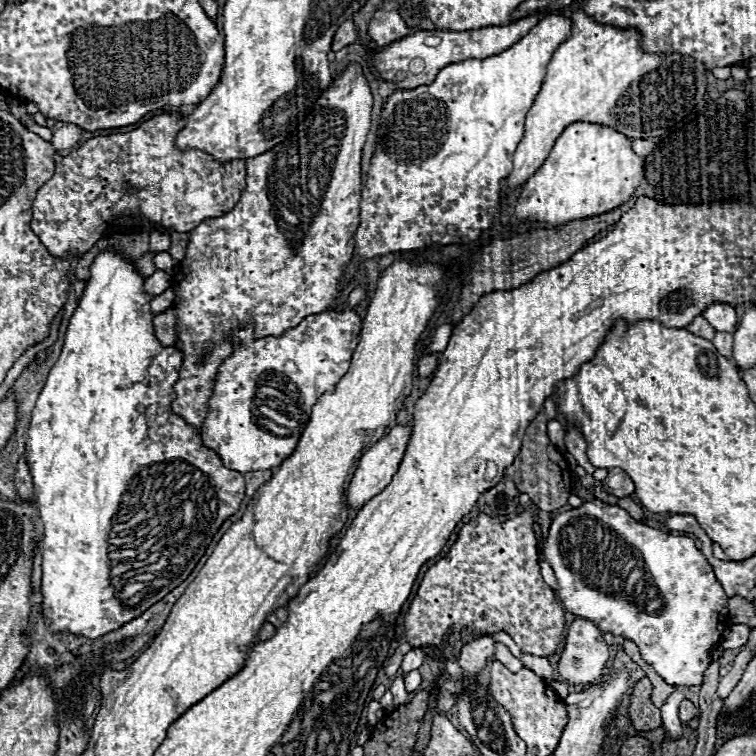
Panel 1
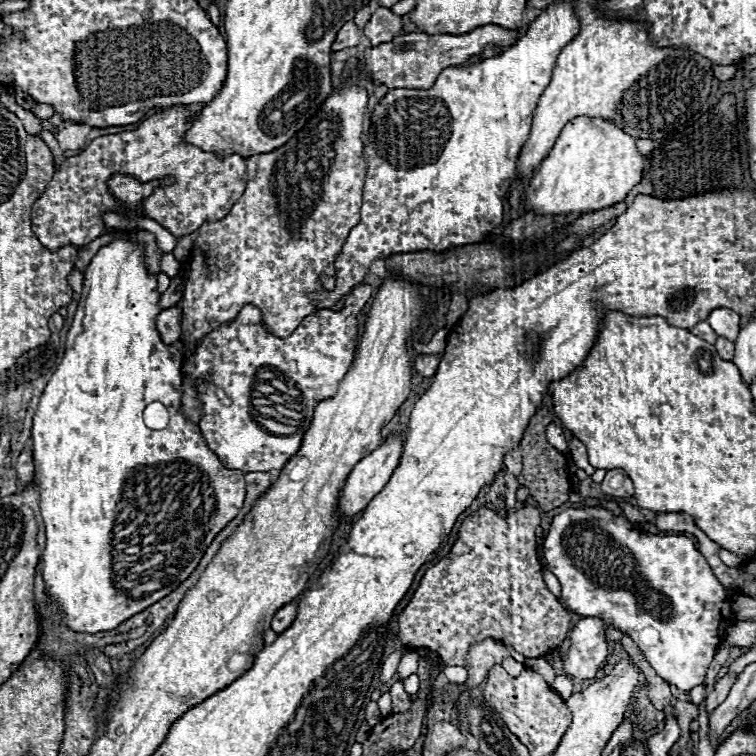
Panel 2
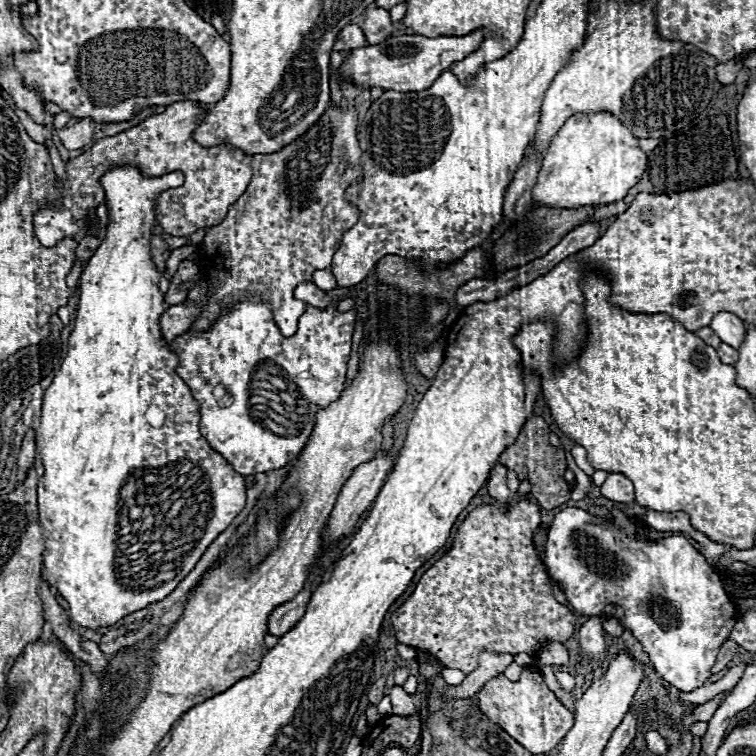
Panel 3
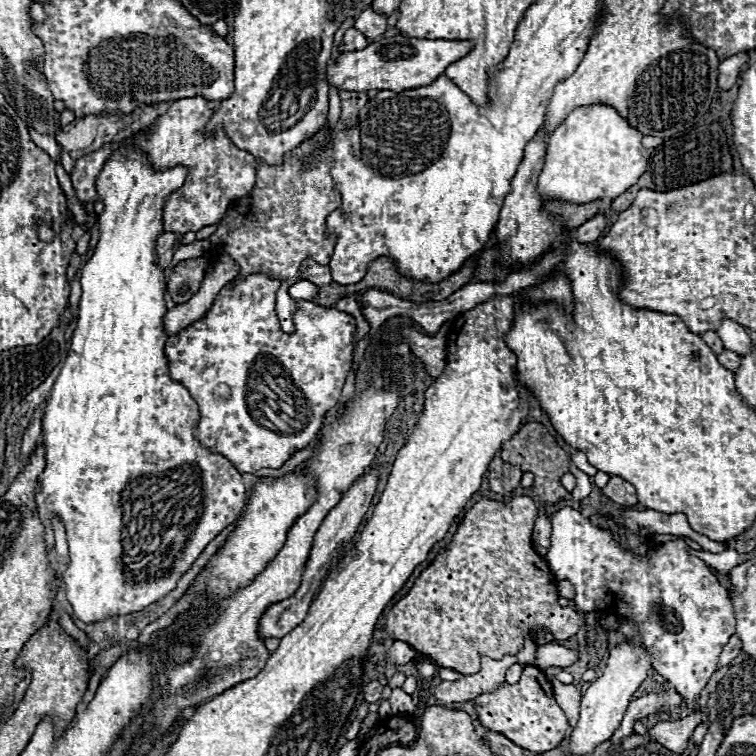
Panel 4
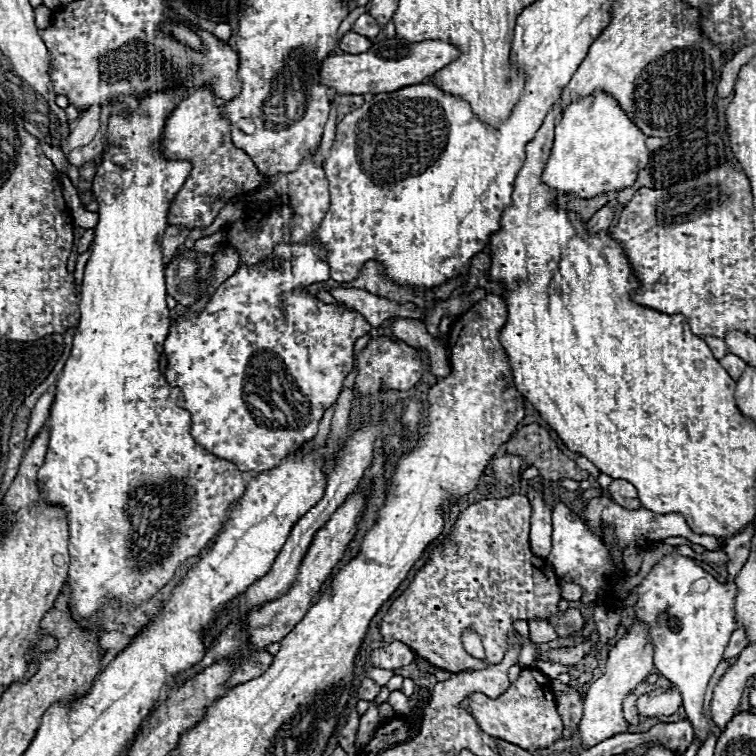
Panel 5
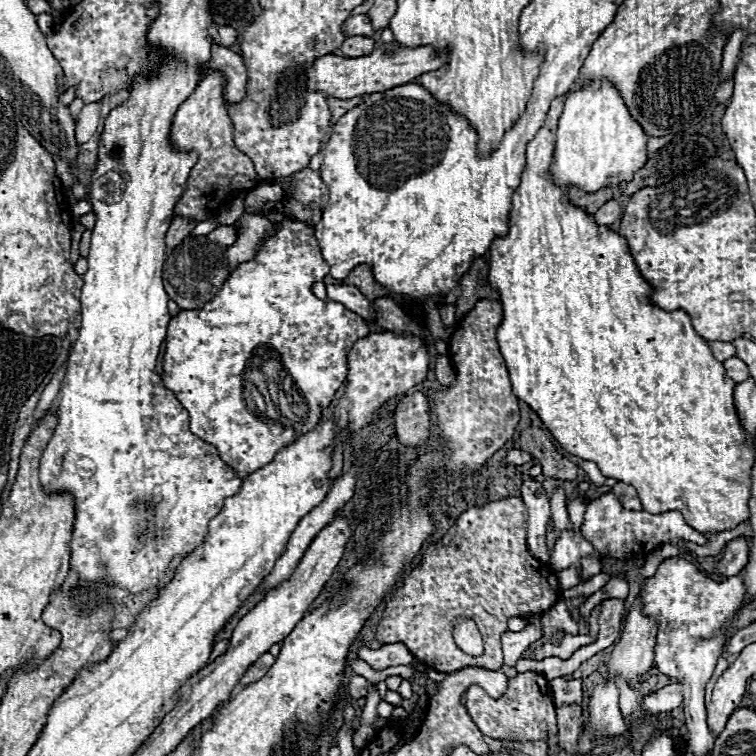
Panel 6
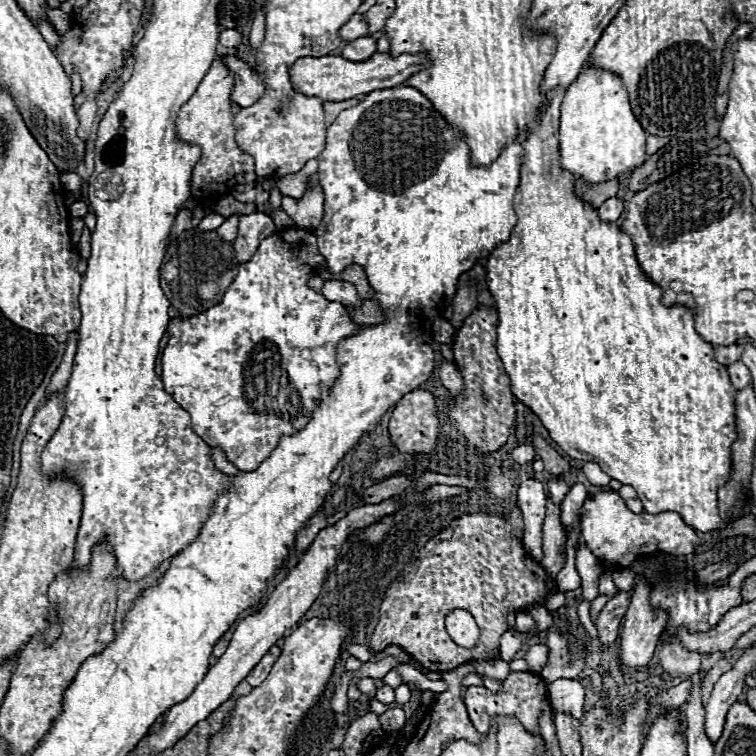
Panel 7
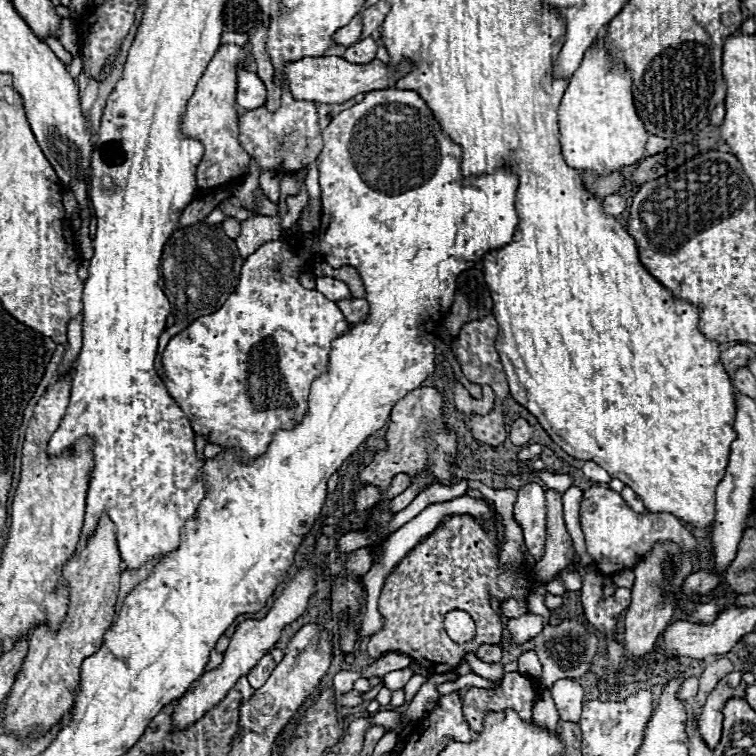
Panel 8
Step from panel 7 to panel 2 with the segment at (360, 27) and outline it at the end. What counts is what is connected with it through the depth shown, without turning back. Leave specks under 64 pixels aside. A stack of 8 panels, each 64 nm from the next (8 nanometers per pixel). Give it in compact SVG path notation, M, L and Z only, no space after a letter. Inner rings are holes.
M382 6L370 16L368 24L364 26L364 34L368 36L372 46L390 42L394 36L398 36L400 30L402 30L400 16L392 14L390 8L382 8Z

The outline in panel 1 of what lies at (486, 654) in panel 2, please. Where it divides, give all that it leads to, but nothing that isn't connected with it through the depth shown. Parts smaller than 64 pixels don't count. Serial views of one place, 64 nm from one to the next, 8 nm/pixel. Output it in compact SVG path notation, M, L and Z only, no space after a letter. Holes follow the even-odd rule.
M482 636L478 640L472 640L468 642L462 652L460 652L460 658L458 658L458 664L472 676L476 678L488 660L494 660L494 646L496 642L490 638L490 636Z

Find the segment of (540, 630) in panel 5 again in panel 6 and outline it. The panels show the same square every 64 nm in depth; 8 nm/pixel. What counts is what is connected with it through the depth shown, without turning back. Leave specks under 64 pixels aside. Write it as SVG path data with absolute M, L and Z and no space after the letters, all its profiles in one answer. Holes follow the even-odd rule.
M558 602L550 612L546 612L542 622L544 622L542 624L544 640L550 640L558 630L566 634L578 634L578 624L568 616L568 608L564 602Z

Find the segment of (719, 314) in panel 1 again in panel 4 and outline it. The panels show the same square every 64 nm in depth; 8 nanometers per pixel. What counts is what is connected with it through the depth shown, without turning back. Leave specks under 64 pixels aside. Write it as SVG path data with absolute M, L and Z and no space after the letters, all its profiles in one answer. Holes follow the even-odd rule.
M732 320L722 322L718 336L722 338L724 346L730 348L732 352L738 352L738 356L746 356L750 350L754 350L754 340L748 336L748 332L740 324Z

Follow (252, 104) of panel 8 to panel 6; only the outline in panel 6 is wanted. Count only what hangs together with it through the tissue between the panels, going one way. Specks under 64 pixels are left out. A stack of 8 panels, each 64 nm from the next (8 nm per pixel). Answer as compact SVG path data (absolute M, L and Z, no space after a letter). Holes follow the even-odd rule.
M214 44L212 48L212 60L206 66L206 72L220 70L226 76L226 100L238 102L246 96L246 84L248 84L248 72L244 60L232 52L230 48Z

